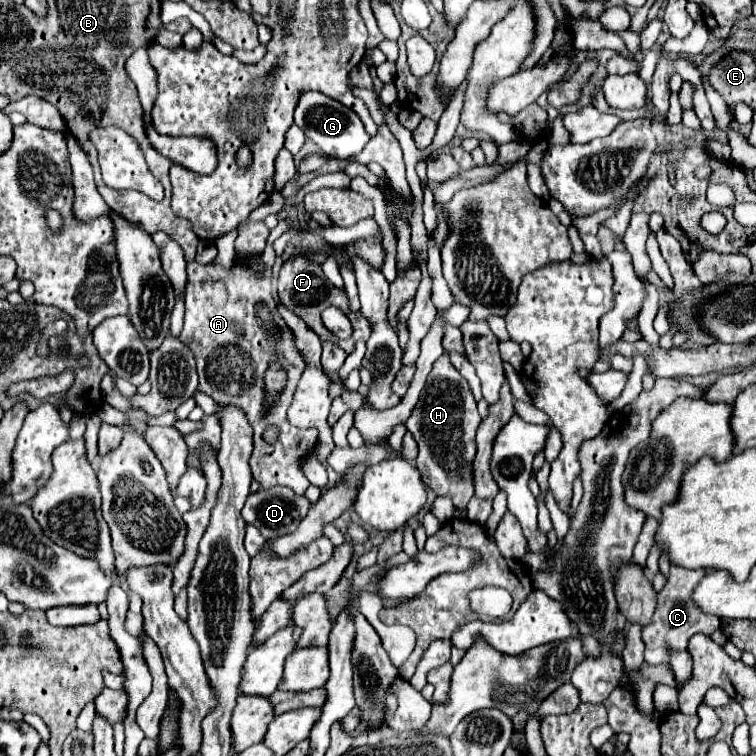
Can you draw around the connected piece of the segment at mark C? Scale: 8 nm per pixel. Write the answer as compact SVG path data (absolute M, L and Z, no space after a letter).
M671 563L669 579L665 587L657 593L657 611L653 615L653 623L643 629L643 643L645 643L645 661L649 665L659 665L669 661L667 649L685 649L687 639L695 633L711 635L719 627L719 619L715 615L705 615L697 603L693 601L693 591L699 581L707 575L707 569L683 569Z

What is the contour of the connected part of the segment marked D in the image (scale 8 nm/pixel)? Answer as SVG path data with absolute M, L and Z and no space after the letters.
M271 487L251 493L241 515L245 523L255 525L265 539L277 539L297 529L309 505L305 495L295 495L289 487Z

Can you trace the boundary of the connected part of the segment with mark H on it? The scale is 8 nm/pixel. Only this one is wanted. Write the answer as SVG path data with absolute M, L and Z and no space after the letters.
M443 353L435 361L425 389L421 391L421 397L407 419L407 429L413 433L413 439L419 445L417 467L421 469L425 485L433 489L437 497L449 497L457 507L465 507L475 495L473 459L477 451L475 435L479 423L481 417L467 381Z

